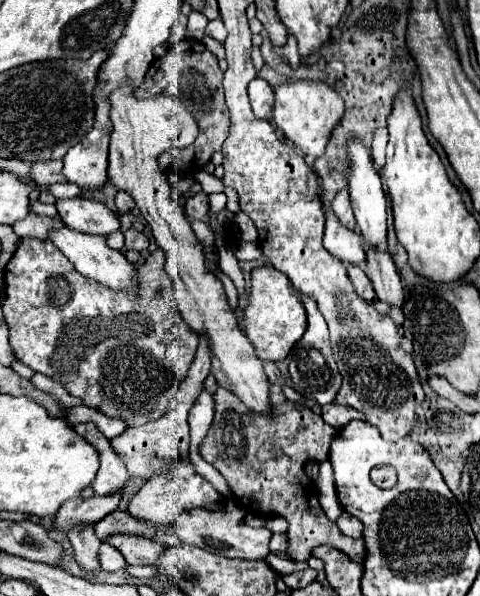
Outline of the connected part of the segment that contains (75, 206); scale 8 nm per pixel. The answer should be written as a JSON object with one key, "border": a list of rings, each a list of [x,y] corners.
{"border":[[[87,198],[57,200],[57,212],[67,226],[83,234],[95,234],[107,238],[109,234],[121,230],[119,216],[113,210],[109,210],[105,202]]]}

